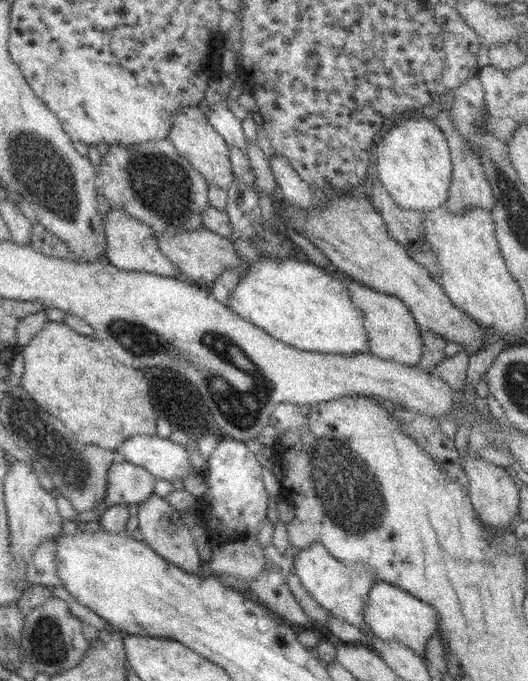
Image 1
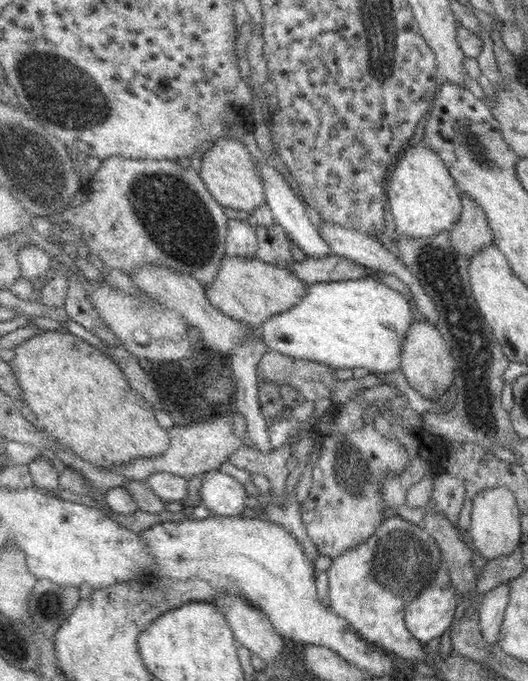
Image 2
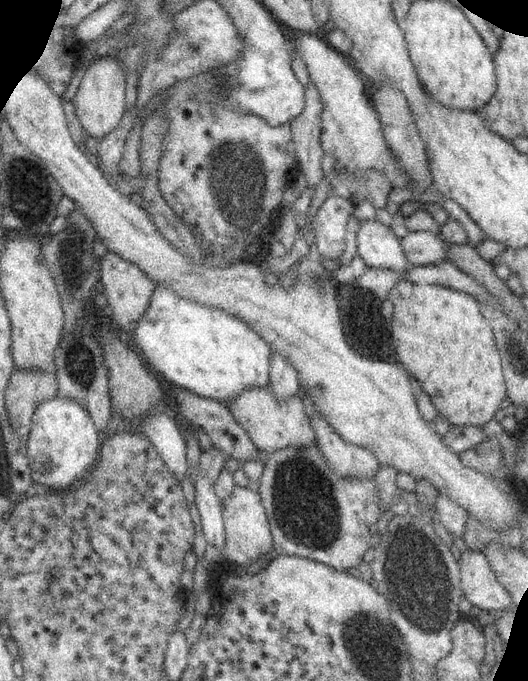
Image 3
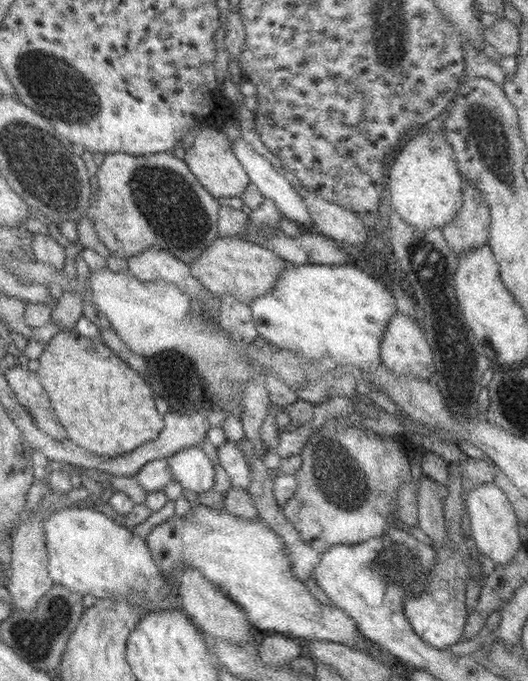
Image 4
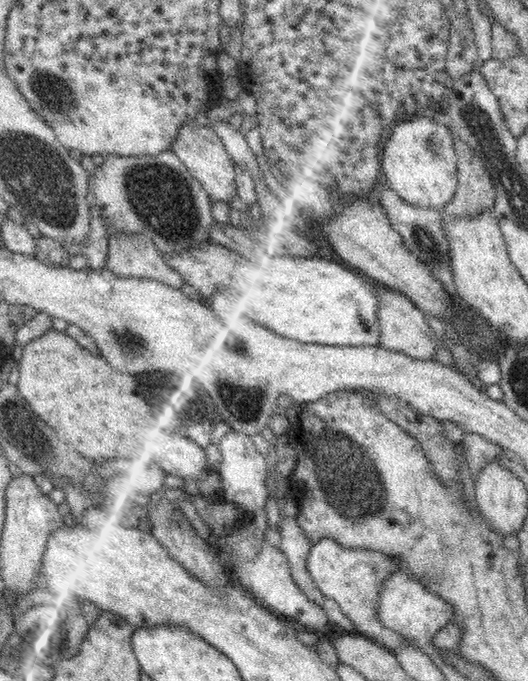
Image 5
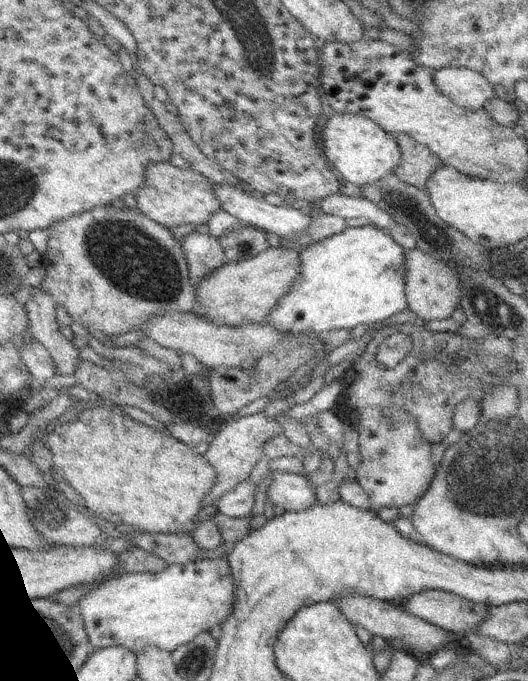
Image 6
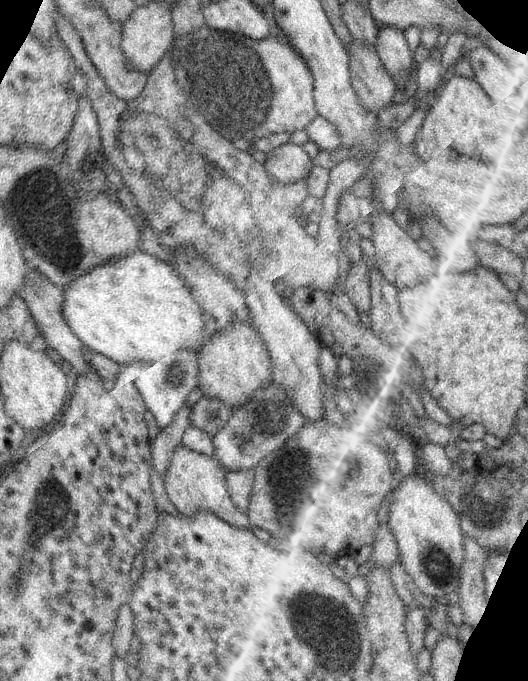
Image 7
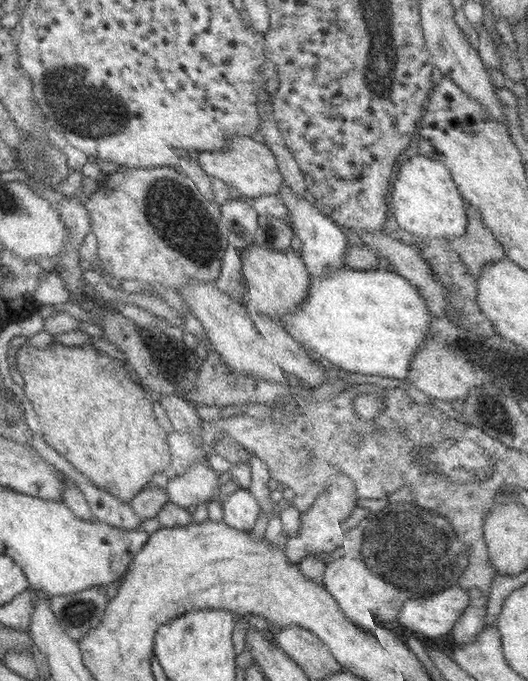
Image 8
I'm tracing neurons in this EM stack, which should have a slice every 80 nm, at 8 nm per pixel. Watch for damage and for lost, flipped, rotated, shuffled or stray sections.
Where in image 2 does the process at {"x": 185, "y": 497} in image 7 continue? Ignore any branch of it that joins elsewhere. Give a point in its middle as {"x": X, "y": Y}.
{"x": 229, "y": 173}

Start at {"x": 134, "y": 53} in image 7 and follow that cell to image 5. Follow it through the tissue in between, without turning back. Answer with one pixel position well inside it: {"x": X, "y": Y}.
{"x": 502, "y": 499}

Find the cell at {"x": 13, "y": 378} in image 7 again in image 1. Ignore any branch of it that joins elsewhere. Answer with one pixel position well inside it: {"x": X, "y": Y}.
{"x": 414, "y": 164}

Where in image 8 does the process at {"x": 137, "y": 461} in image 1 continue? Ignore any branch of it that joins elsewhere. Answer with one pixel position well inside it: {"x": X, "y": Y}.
{"x": 241, "y": 511}

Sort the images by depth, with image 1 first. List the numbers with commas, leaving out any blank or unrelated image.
1, 5, 3, 4, 2, 6, 8, 7

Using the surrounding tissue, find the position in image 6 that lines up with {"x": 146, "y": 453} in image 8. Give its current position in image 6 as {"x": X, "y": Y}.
{"x": 193, "y": 484}

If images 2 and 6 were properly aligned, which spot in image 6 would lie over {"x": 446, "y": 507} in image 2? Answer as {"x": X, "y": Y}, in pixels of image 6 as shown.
{"x": 504, "y": 410}

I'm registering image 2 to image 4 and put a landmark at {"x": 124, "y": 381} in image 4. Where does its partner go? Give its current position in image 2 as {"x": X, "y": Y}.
{"x": 114, "y": 385}

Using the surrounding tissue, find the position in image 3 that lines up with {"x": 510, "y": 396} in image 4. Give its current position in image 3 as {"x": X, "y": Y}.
{"x": 33, "y": 199}

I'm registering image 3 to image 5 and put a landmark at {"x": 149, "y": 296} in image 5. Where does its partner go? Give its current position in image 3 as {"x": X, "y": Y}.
{"x": 352, "y": 427}

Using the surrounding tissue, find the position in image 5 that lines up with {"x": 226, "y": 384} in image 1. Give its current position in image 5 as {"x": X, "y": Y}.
{"x": 229, "y": 377}

